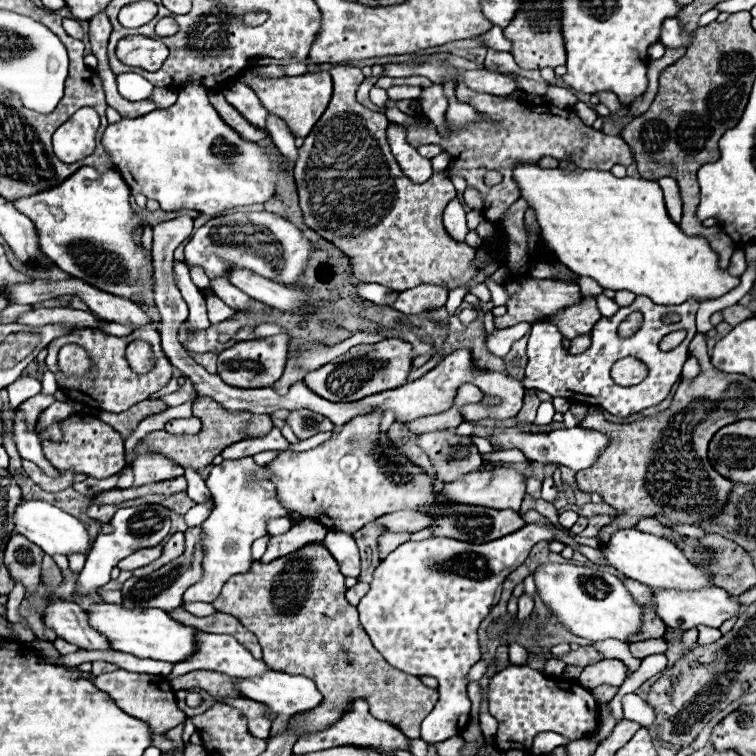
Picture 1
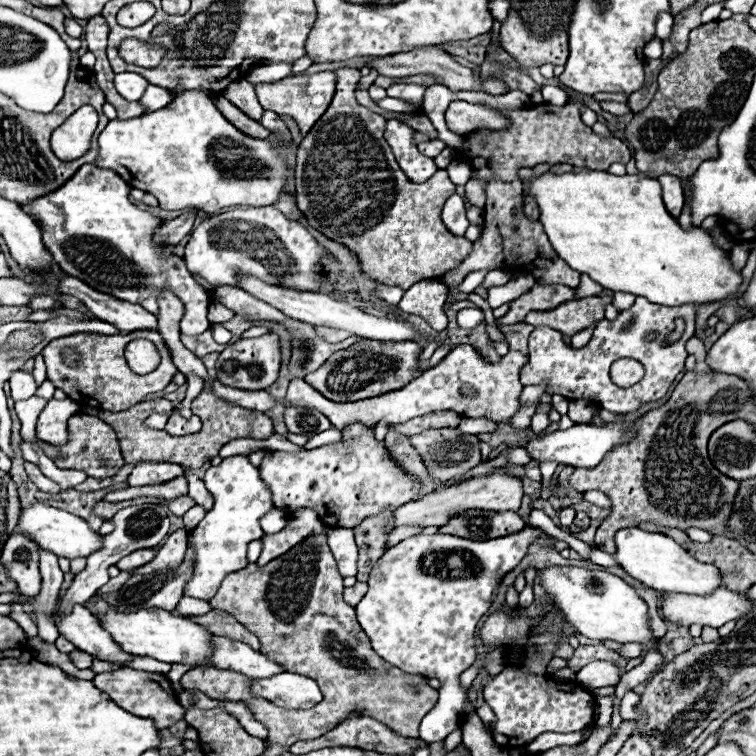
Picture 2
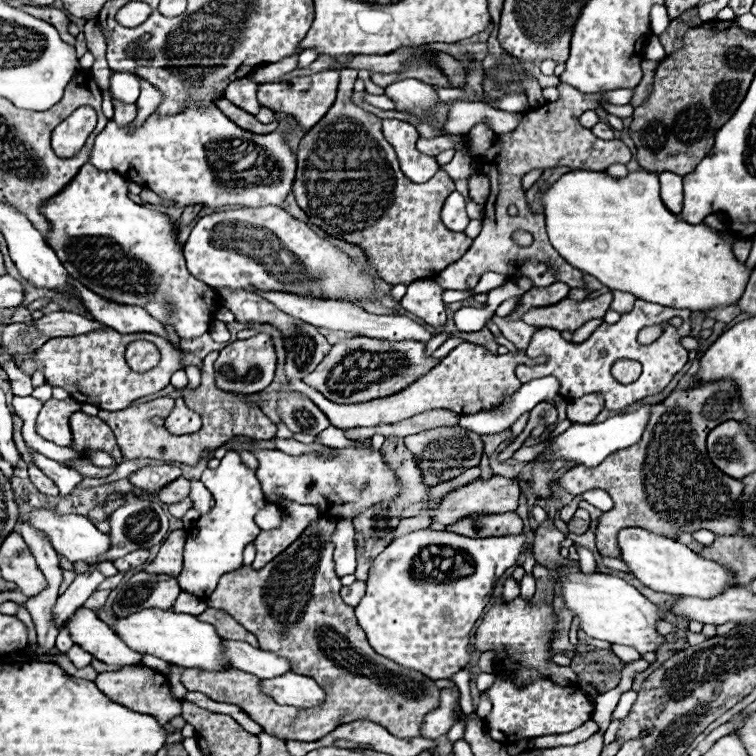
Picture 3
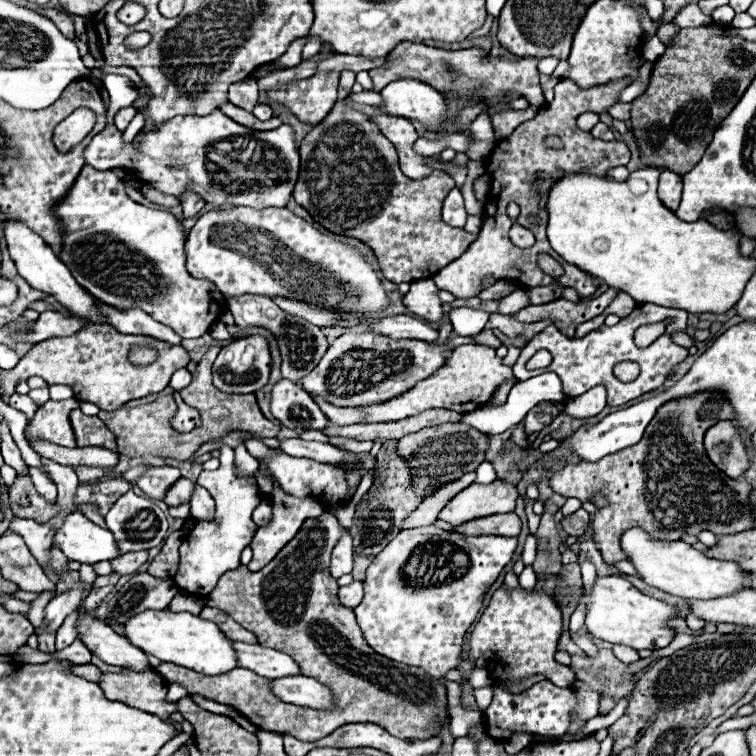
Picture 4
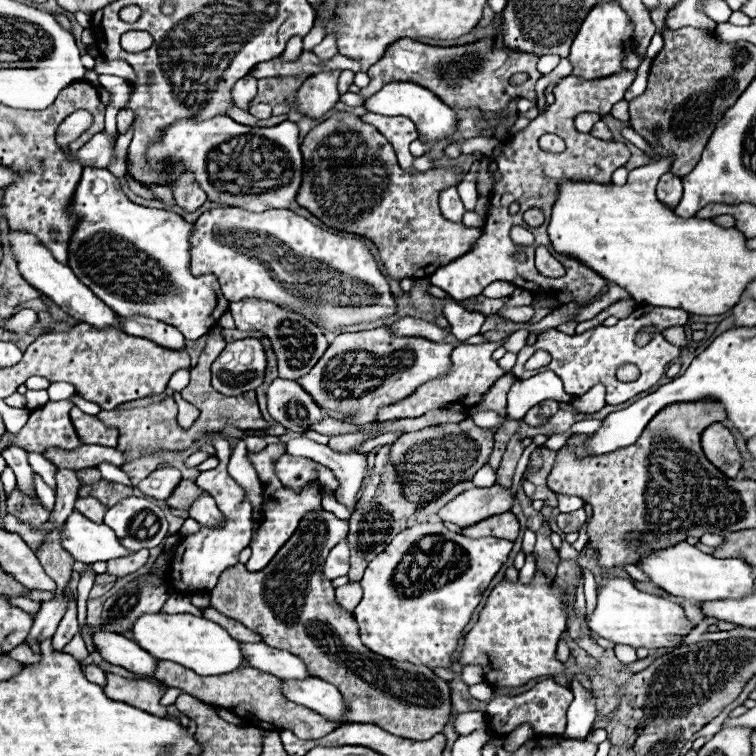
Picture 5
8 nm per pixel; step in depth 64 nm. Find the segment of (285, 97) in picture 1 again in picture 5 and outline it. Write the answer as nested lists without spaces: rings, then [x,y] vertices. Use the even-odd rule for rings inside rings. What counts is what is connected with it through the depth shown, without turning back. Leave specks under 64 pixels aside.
[[[338,70],[318,72],[304,80],[296,92],[298,110],[310,118],[320,118],[338,102]]]

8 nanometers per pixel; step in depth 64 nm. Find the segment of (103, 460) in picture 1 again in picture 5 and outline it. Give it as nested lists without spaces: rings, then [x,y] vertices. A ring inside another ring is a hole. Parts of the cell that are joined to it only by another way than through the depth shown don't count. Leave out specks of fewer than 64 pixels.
[[[74,406],[70,410],[70,418],[72,418],[72,424],[74,424],[80,440],[84,440],[84,444],[100,444],[100,446],[110,446],[110,448],[117,447],[118,430],[112,428],[112,426],[106,426],[98,416],[84,414],[82,410],[78,410]],[[85,468],[76,471],[76,475],[82,484],[96,484],[98,480],[102,480],[101,473],[96,468]]]

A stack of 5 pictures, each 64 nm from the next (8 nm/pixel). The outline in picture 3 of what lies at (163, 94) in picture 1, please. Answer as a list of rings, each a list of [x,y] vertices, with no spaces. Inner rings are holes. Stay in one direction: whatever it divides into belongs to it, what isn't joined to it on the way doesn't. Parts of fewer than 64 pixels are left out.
[[[140,80],[140,100],[142,100],[142,102],[136,102],[136,106],[138,106],[138,116],[136,116],[134,122],[130,124],[130,132],[134,132],[138,126],[144,124],[144,120],[156,110],[156,104],[162,100],[162,96],[152,90],[152,84],[148,84],[146,80]]]

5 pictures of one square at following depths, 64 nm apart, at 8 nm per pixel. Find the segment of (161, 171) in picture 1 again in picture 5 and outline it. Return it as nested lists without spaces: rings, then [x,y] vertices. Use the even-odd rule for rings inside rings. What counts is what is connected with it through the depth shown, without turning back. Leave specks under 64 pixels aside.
[[[228,116],[194,122],[180,120],[168,128],[160,144],[148,148],[148,160],[180,158],[186,170],[192,170],[208,200],[238,206],[252,212],[268,208],[290,208],[302,184],[302,152],[298,144],[298,124],[284,120],[276,126],[258,128],[234,122]],[[96,134],[88,144],[84,144],[76,152],[76,160],[82,166],[96,166],[96,168],[106,168],[112,162],[114,156],[114,142],[104,134]]]

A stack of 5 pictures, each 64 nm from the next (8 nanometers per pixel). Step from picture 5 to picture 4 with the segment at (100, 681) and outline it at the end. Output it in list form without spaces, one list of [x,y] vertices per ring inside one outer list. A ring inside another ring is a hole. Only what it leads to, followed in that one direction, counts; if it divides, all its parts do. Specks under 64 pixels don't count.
[[[84,664],[84,666],[72,666],[72,672],[76,672],[78,676],[90,680],[90,682],[100,682],[102,678],[102,672],[98,670],[98,666],[94,664]]]

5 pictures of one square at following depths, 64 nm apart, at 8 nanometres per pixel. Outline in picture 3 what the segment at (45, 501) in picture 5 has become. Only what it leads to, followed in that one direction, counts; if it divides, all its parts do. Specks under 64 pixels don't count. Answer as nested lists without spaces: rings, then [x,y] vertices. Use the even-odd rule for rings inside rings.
[[[28,464],[28,474],[30,474],[30,480],[34,482],[34,486],[38,488],[38,492],[48,494],[48,496],[58,496],[56,484],[52,484],[52,480],[48,480],[48,476],[44,476],[44,472],[40,472],[40,468],[36,468],[34,464]]]

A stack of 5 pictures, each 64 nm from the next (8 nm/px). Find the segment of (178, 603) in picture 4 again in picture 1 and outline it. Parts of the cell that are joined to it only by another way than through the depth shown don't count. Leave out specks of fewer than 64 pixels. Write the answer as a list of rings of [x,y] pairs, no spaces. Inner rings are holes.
[[[184,602],[182,608],[184,608],[186,612],[196,614],[196,616],[208,616],[208,612],[216,612],[216,610],[212,608],[212,604],[208,604],[208,602]]]

